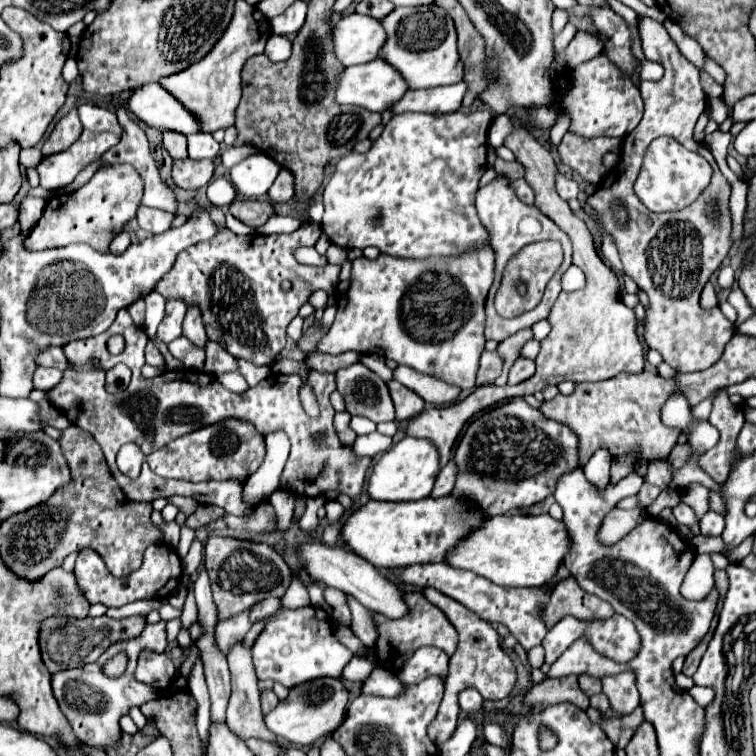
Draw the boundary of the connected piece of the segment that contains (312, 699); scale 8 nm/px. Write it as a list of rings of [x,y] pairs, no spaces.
[[[314,679],[312,683],[302,683],[300,687],[294,687],[288,699],[280,701],[278,707],[264,717],[264,721],[274,735],[302,747],[312,745],[318,739],[336,731],[346,719],[346,707],[348,695],[340,679]]]

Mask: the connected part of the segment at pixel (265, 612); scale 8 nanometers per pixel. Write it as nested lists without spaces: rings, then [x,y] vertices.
[[[268,597],[268,599],[264,599],[264,601],[260,601],[256,607],[254,607],[254,611],[252,611],[252,621],[258,621],[258,619],[264,619],[264,617],[268,617],[268,615],[272,615],[278,607],[280,607],[280,599],[276,599],[276,597]]]

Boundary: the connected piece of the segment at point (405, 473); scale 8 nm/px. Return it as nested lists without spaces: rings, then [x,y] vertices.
[[[404,437],[376,461],[368,483],[368,493],[376,501],[418,501],[432,493],[438,473],[440,453],[436,445],[430,439]]]

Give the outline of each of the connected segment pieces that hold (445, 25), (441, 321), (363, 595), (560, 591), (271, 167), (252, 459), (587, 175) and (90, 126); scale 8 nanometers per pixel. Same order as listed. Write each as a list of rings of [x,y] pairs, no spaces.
[[[438,5],[422,7],[396,7],[382,19],[388,31],[388,43],[384,43],[382,57],[392,63],[404,75],[412,89],[430,89],[442,85],[454,85],[464,79],[464,63],[456,45],[456,27],[452,17]]]
[[[482,247],[482,249],[476,249],[476,251],[470,251],[468,255],[464,257],[456,257],[456,259],[422,259],[422,261],[414,261],[414,259],[392,259],[388,255],[378,255],[376,259],[366,259],[366,257],[360,257],[360,259],[354,259],[352,261],[352,275],[350,275],[350,287],[346,291],[346,301],[338,305],[338,311],[336,311],[336,319],[334,319],[334,325],[332,329],[328,331],[326,339],[320,341],[318,345],[318,351],[322,353],[344,353],[344,351],[358,351],[358,353],[376,353],[384,359],[394,359],[398,365],[408,365],[420,373],[430,373],[430,375],[436,375],[452,385],[458,385],[462,389],[472,389],[474,387],[474,379],[476,379],[476,371],[478,371],[478,359],[480,359],[480,353],[484,351],[484,323],[486,323],[486,315],[484,315],[484,301],[486,301],[486,295],[488,295],[488,289],[492,287],[494,283],[494,251],[488,249],[488,247]]]
[[[310,539],[300,549],[300,559],[312,581],[318,581],[328,587],[354,595],[364,607],[384,615],[386,619],[402,619],[410,613],[410,607],[406,605],[404,593],[398,587],[398,583],[384,577],[372,563],[368,563],[364,557],[360,557],[352,551],[344,551],[342,547],[328,547],[324,543],[318,543],[316,539]]]
[[[566,577],[560,583],[556,583],[550,603],[544,611],[544,621],[546,627],[550,629],[564,615],[574,615],[578,619],[608,619],[612,617],[612,613],[614,611],[610,603],[604,603],[596,595],[582,591],[576,579]]]
[[[256,153],[230,169],[230,181],[244,199],[260,199],[266,195],[278,171],[280,165],[274,159]]]
[[[228,419],[228,423],[218,423],[216,427],[202,427],[192,435],[174,439],[166,447],[150,453],[146,461],[156,475],[168,479],[184,479],[192,483],[208,481],[208,479],[244,481],[260,467],[260,463],[264,461],[264,453],[266,453],[264,439],[252,425],[238,419],[236,421]]]
[[[568,131],[562,139],[562,143],[558,145],[558,155],[560,155],[562,163],[572,167],[574,171],[578,171],[578,175],[584,181],[598,185],[600,179],[604,179],[604,175],[608,173],[608,169],[602,163],[604,153],[622,152],[621,144],[623,141],[619,138],[605,136],[584,139],[584,137]]]
[[[80,105],[78,115],[80,115],[80,121],[84,125],[80,139],[70,149],[44,157],[36,167],[40,173],[40,187],[44,187],[44,189],[62,189],[62,187],[70,185],[74,181],[74,177],[84,167],[96,163],[110,147],[114,147],[120,141],[120,125],[116,121],[116,113],[102,109],[102,107],[96,107],[96,105]]]

